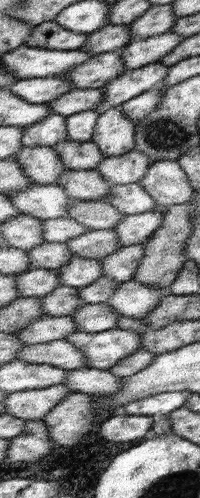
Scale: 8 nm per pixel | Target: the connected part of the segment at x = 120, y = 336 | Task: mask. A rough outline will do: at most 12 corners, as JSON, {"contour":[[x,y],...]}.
{"contour":[[131,329],[65,339],[83,351],[87,366],[117,365],[143,346]]}

